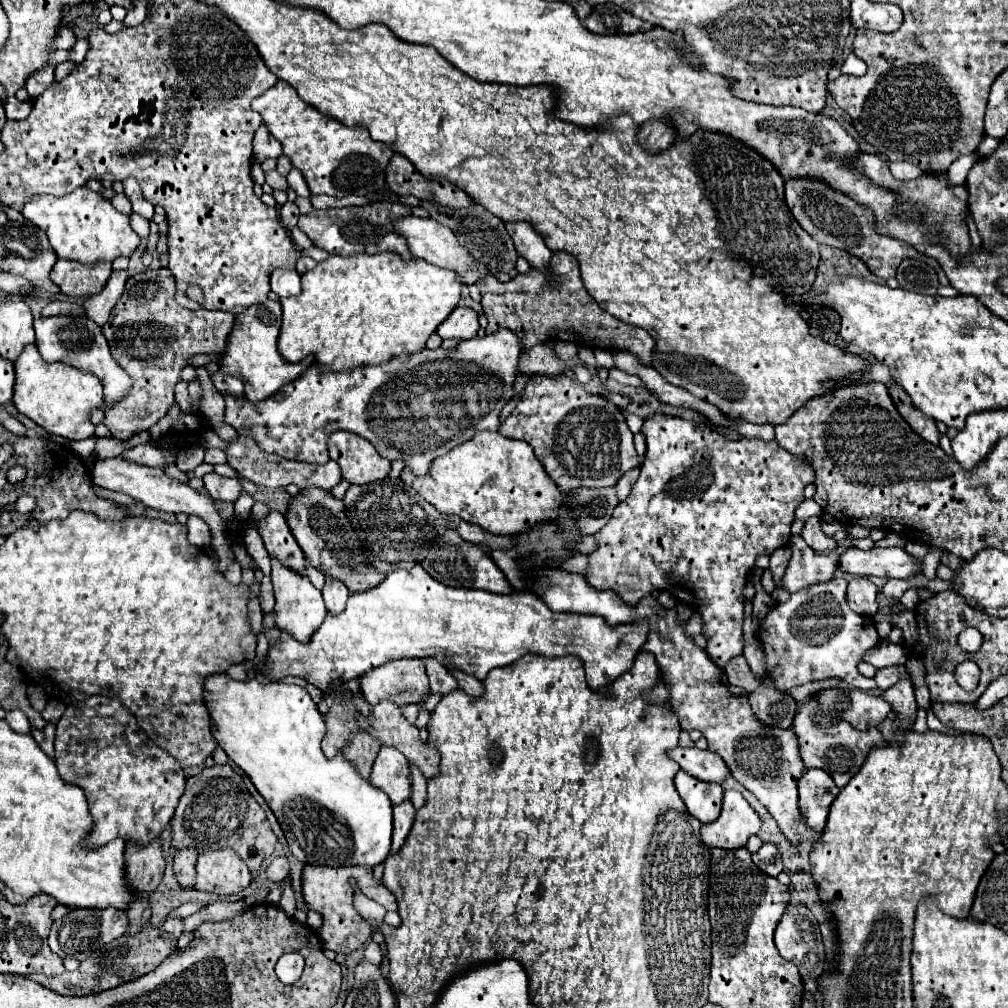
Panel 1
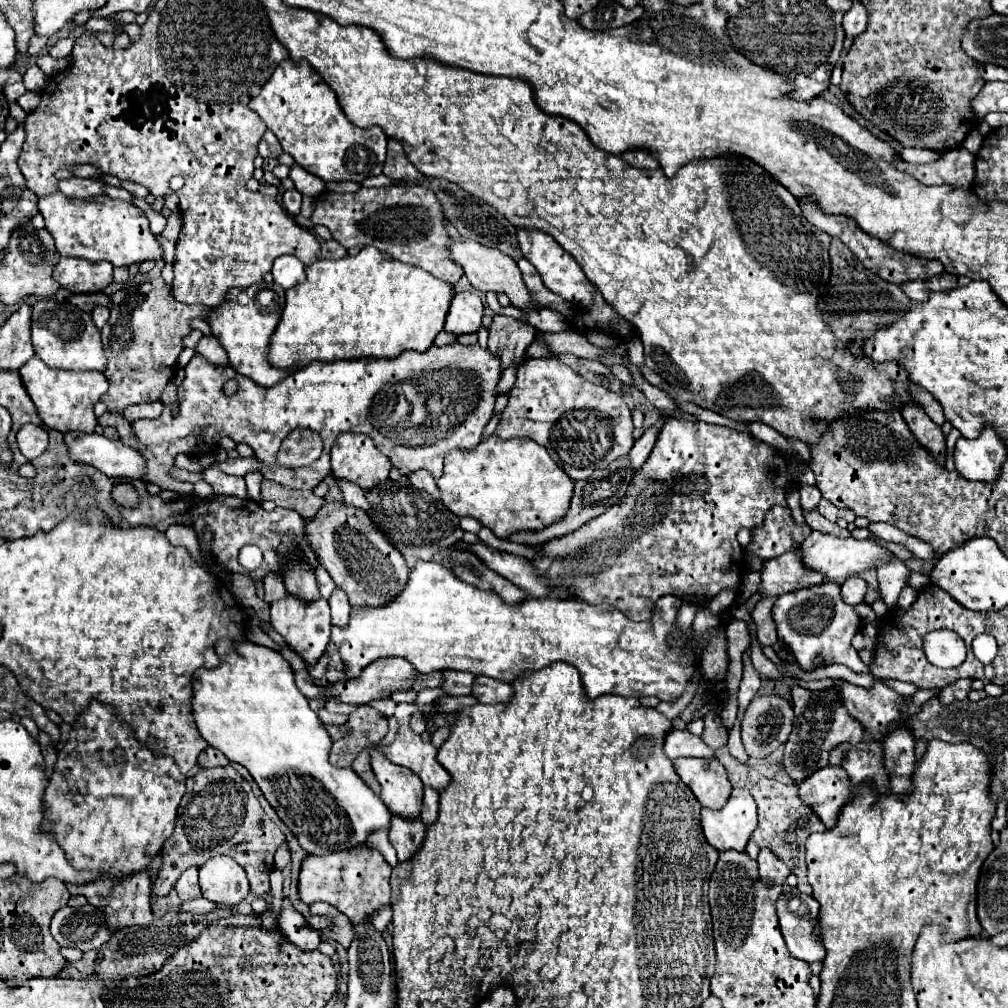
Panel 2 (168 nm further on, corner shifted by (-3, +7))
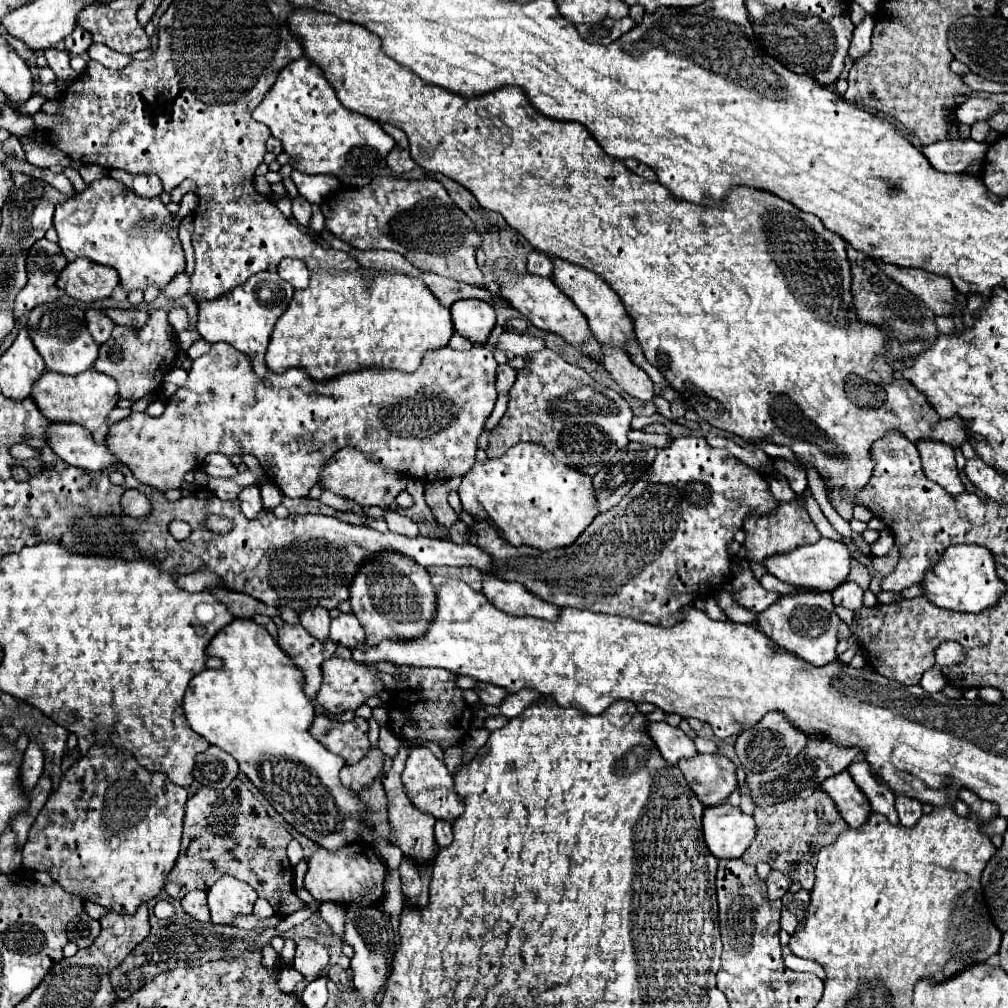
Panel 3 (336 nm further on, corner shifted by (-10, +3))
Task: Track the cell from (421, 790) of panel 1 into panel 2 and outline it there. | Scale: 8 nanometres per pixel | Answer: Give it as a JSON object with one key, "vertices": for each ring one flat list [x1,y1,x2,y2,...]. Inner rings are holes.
{"vertices":[[424,787,424,801,422,801,422,811,420,811,424,825,434,823,436,813,438,813,438,791,432,787]]}

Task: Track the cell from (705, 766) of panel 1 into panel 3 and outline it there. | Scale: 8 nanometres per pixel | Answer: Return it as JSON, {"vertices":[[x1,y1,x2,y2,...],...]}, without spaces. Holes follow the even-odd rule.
{"vertices":[[665,721,651,723,651,725,647,723,647,733,657,745,663,759,671,765,677,765,679,759,687,759,697,753,693,741,679,727,671,727]]}

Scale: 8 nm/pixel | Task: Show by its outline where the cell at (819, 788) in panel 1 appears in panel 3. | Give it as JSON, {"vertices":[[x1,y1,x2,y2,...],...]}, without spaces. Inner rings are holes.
{"vertices":[[847,771,823,781,821,789,827,791,829,797,835,801,839,813,849,823,849,827,861,827,869,819,869,799,861,789,857,789,855,781,851,781,851,775]]}

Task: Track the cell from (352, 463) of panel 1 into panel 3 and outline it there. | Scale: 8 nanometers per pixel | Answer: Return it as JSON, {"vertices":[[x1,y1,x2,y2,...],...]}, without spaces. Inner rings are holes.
{"vertices":[[341,449,339,453,335,453,319,475,321,489,329,489,335,495,339,495,343,499,351,499,361,507,371,507,371,505,389,507,395,501,395,497,405,489,405,485,407,485,405,475,387,471,381,465,367,461,363,457,363,453,359,453,357,449]]}

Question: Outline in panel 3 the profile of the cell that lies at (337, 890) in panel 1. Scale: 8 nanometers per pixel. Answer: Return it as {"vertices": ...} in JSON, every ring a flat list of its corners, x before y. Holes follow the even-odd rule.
{"vertices":[[355,841,339,851,327,851,327,849,317,849,309,857,309,869,305,875,305,889,313,895,315,901,325,903,351,903,351,901,361,901,367,889,383,889,385,881,385,865,379,861,379,857,373,851,373,845]]}

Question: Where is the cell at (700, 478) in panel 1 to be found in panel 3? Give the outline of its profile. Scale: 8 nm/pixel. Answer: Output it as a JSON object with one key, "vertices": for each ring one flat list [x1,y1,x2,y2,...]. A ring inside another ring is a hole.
{"vertices":[[689,435,675,439,667,449,659,449,647,481,629,491,619,505,599,513,599,517,595,517,595,521,569,547,553,551,539,551,525,545,513,547,485,519,475,519,473,531,477,535,477,547,493,559,493,571,489,571,489,575,501,581,517,581,539,599,557,607,589,609,595,613,611,613,651,625,673,627,679,623,683,607,689,607,701,593,707,593,709,587,721,585,731,577,727,545,733,541,735,531,743,527,741,523,745,515,763,515,777,505,779,501,771,495,761,473,735,459,729,451,711,447,703,437]]}

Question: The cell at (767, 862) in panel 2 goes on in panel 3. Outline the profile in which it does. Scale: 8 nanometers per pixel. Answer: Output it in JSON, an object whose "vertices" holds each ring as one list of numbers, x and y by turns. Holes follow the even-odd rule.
{"vertices":[[771,871,769,873,769,877,767,877,767,889,769,889,769,899,771,901,775,901,775,899,781,899,787,891,789,891,789,887,791,887,791,879,787,877,787,875,783,875,783,873,775,873,775,871]]}

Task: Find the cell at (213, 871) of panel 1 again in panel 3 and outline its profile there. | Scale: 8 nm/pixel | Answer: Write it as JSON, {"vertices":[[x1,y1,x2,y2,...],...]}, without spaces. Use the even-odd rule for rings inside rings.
{"vertices":[[227,875,219,879,207,893,211,923,231,925,237,915,253,913,257,893,251,885]]}

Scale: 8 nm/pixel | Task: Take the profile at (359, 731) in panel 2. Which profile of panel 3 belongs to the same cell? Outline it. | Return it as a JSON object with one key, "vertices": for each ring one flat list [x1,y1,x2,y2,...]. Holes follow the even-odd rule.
{"vertices":[[371,749,369,757,363,757,365,761,359,765,343,767,341,769,341,781,347,789,359,793,361,789,367,789,383,769,383,753,379,749]]}

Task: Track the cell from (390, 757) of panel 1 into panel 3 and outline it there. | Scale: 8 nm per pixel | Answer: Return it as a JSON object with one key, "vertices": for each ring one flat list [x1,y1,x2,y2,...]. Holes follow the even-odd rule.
{"vertices":[[401,741,401,749,399,755,393,759,393,767,389,773,383,775,383,787,387,793,387,813,389,813,389,827,391,827,391,843,395,847,399,847,403,851,405,857,409,857,411,861,425,865,429,861,433,861,437,847,435,847,435,837,433,837,433,825,435,825,435,817,427,815,427,813,419,813,419,809,411,807,409,797,405,795,403,789,403,781,401,781,401,773,403,773,403,765,409,753,409,743]]}

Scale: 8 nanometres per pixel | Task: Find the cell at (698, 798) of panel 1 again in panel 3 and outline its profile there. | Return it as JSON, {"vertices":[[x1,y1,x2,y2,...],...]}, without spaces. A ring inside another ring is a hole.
{"vertices":[[697,753,691,759,679,761,679,769,683,771,689,787,695,791,695,795,705,805,717,805,717,803,725,801,737,789,737,767,725,755,719,755,719,753,715,753,715,755,703,755,703,753]]}

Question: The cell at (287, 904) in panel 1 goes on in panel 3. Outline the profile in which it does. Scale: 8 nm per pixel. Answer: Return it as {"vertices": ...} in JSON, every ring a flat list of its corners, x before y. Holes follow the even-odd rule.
{"vertices":[[311,939,299,941,293,967,303,975,303,981,297,983,297,987,293,989,293,995,301,997,303,989,307,987,307,983,315,981,319,977,319,973,325,969,327,963,329,963,329,953,327,953,325,945,315,943]]}

